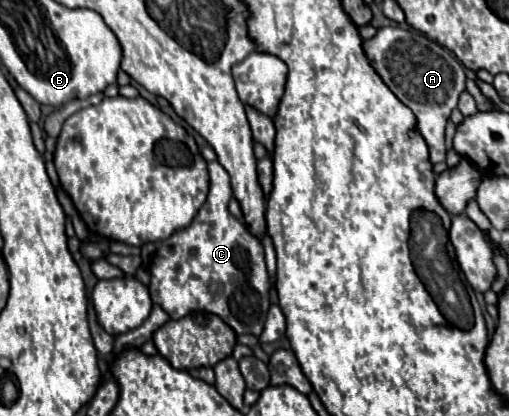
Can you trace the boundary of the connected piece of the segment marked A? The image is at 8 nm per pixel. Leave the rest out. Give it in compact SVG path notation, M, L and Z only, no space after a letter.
M400 27L378 29L374 39L364 41L364 51L390 91L414 111L418 119L418 131L430 149L430 161L444 161L444 127L450 119L450 113L458 107L458 97L466 91L466 75L456 55L426 35Z

